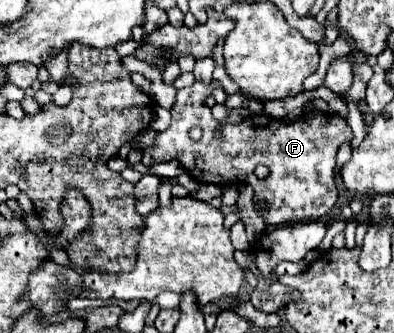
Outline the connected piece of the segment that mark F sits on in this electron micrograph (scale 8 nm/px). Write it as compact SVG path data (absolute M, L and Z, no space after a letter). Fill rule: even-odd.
M196 81L193 85L177 92L172 107L172 125L168 131L158 133L156 145L144 151L142 163L150 161L180 161L180 165L196 179L206 183L228 185L238 181L246 185L278 185L278 199L272 203L272 211L266 211L268 225L294 223L294 221L316 221L326 217L338 201L338 189L334 185L336 153L342 143L352 139L352 129L340 115L324 113L316 109L304 111L296 121L280 121L270 115L248 115L240 123L222 123L222 139L214 139L212 131L216 119L204 101L211 94L211 86ZM316 121L316 123L314 123ZM320 121L320 123L318 123ZM192 127L202 127L204 135L200 141L190 139ZM262 163L270 169L266 179L258 179L254 167Z

